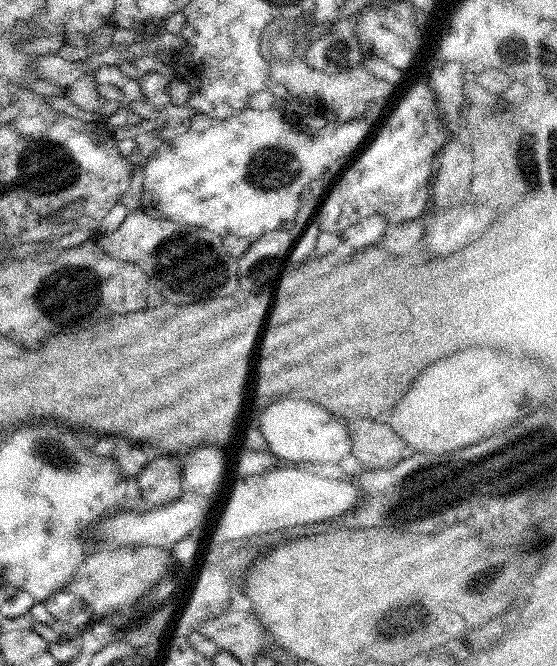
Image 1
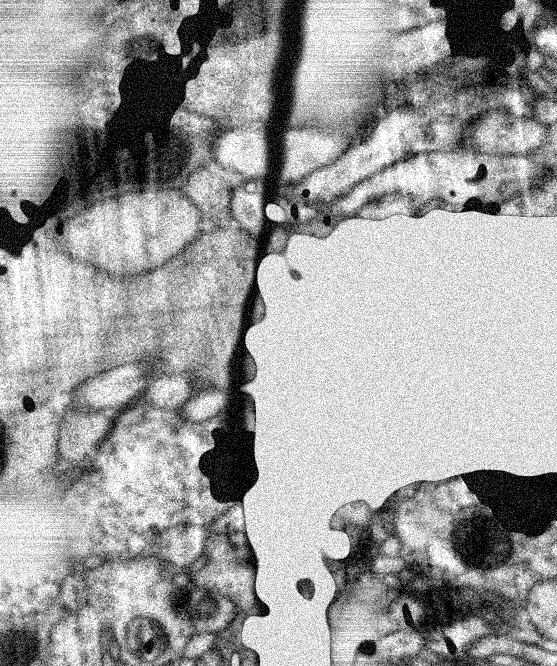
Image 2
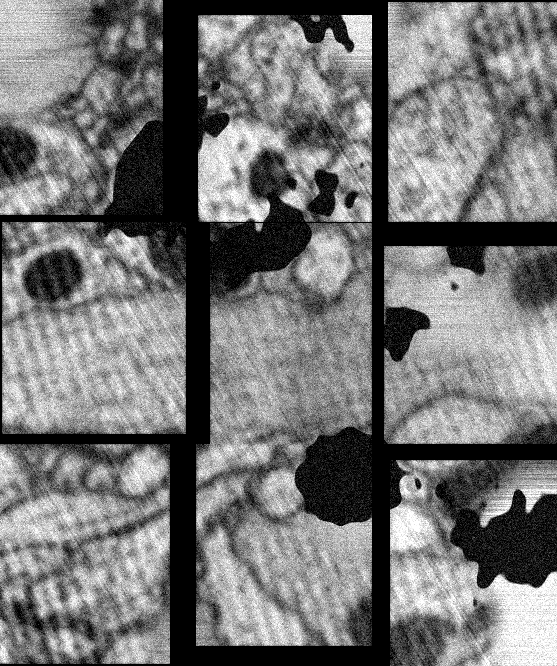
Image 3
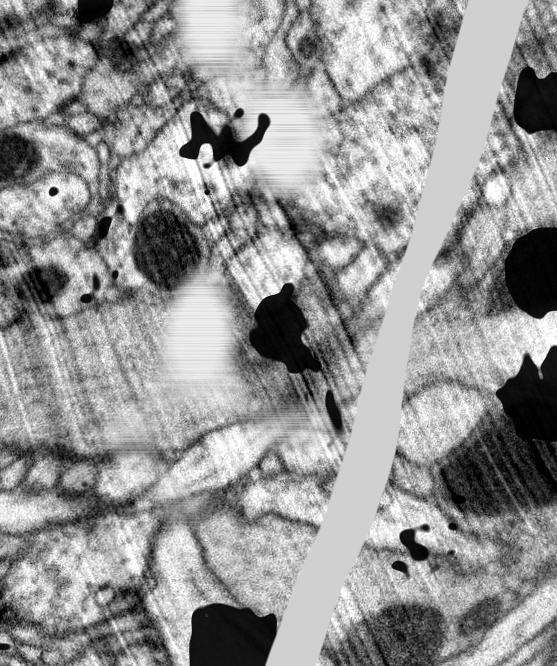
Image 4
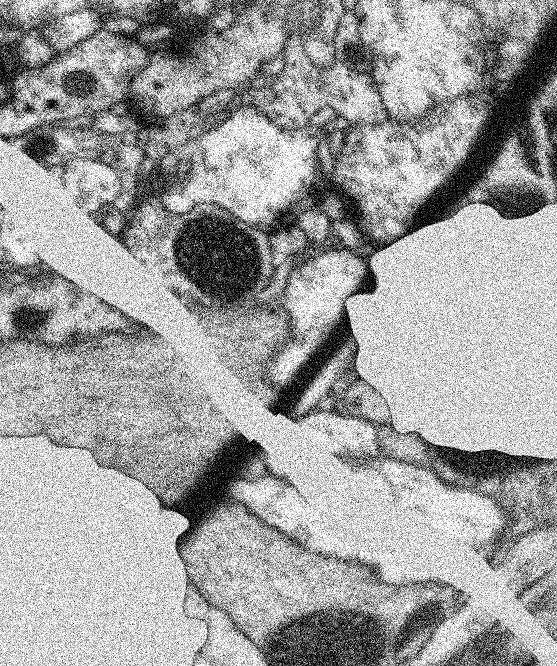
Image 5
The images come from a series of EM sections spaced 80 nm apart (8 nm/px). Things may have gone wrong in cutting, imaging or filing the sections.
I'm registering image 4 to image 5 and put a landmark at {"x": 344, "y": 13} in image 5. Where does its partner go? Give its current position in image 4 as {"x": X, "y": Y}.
{"x": 300, "y": 11}

